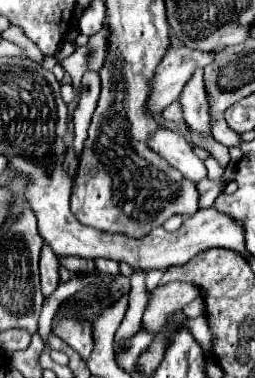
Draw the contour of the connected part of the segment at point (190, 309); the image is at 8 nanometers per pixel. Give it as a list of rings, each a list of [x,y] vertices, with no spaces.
[[[197,297],[191,303],[186,305],[183,309],[187,318],[196,318],[204,312],[204,303],[201,297]]]

